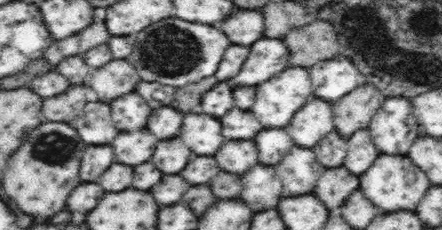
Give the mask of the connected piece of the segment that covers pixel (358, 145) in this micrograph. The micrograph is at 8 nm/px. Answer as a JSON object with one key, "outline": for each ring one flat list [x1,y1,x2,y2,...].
{"outline":[[368,129,358,130,353,136,347,138,347,142,349,142,349,152,345,158,345,168,351,174,359,176,367,172,367,168,375,162,375,158,379,156,379,150,371,142]]}

